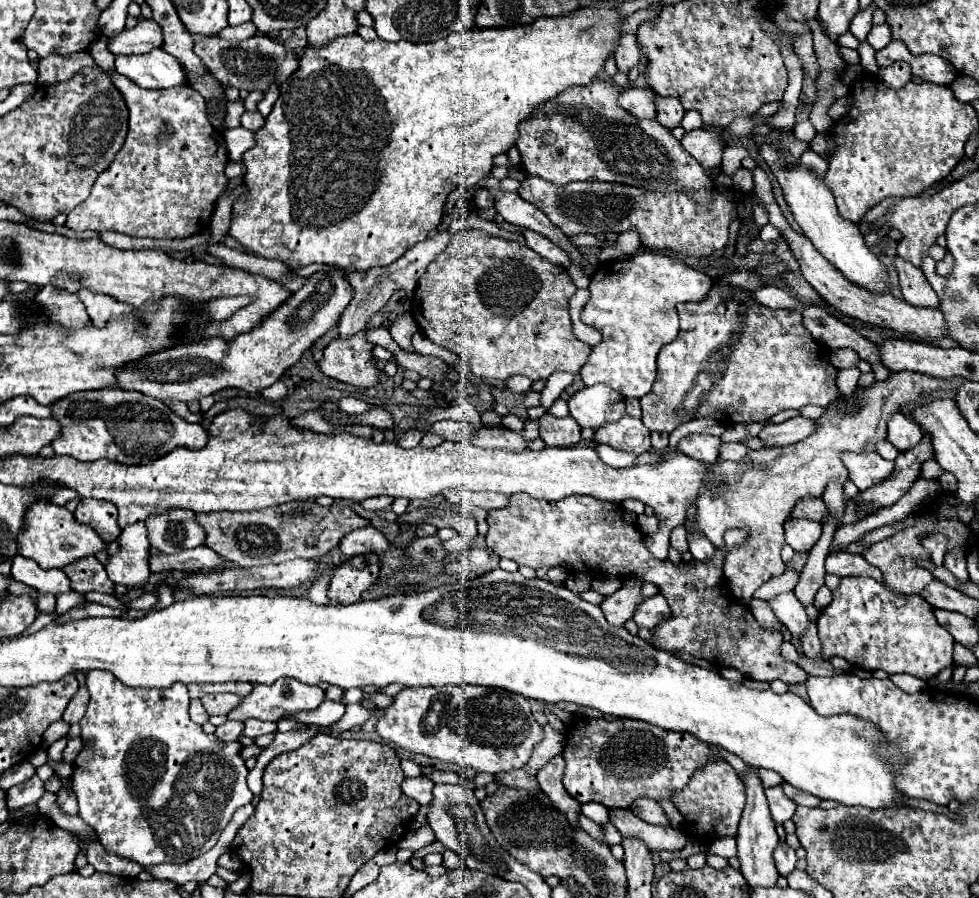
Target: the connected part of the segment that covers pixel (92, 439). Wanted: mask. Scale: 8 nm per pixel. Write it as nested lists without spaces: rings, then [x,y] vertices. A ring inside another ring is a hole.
[[[94,389],[80,391],[60,401],[52,403],[52,415],[62,423],[62,435],[52,443],[56,455],[70,455],[80,461],[110,459],[126,465],[140,465],[156,461],[176,447],[204,447],[206,429],[198,423],[188,423],[178,417],[166,403],[156,399],[144,399],[140,403],[126,401],[124,395],[106,395],[106,393],[130,393],[122,389]],[[106,395],[106,397],[104,397]],[[174,417],[174,423],[170,419]]]

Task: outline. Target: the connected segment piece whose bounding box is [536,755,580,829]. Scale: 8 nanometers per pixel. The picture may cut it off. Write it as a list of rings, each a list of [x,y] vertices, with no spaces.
[[[552,757],[552,761],[548,761],[536,775],[542,791],[548,795],[548,799],[554,803],[554,807],[564,813],[564,817],[568,819],[568,823],[574,829],[580,829],[580,803],[568,795],[568,791],[562,785],[562,773],[564,773],[564,757]]]

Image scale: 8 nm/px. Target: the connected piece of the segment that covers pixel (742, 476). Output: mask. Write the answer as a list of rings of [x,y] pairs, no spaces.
[[[912,371],[892,373],[888,381],[874,381],[864,393],[856,391],[850,397],[840,395],[818,419],[820,429],[816,429],[812,437],[786,447],[750,451],[742,461],[720,463],[720,473],[724,473],[724,481],[728,481],[728,493],[724,493],[724,497],[700,497],[700,501],[696,501],[698,513],[688,533],[706,535],[716,549],[724,549],[724,533],[728,529],[748,529],[744,545],[726,551],[724,557],[724,577],[734,581],[732,595],[736,601],[748,605],[762,583],[786,571],[780,557],[784,545],[784,521],[790,517],[798,499],[820,497],[828,481],[848,479],[848,471],[844,463],[840,463],[840,451],[874,451],[874,445],[886,439],[886,421],[890,413],[898,411],[902,403],[934,389],[946,389],[946,381]]]

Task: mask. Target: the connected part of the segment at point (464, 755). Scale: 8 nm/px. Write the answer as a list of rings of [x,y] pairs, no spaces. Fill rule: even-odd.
[[[476,685],[404,687],[394,701],[382,709],[376,731],[382,739],[404,751],[422,753],[492,775],[524,767],[536,741],[542,737],[542,727],[536,723],[526,697]]]

